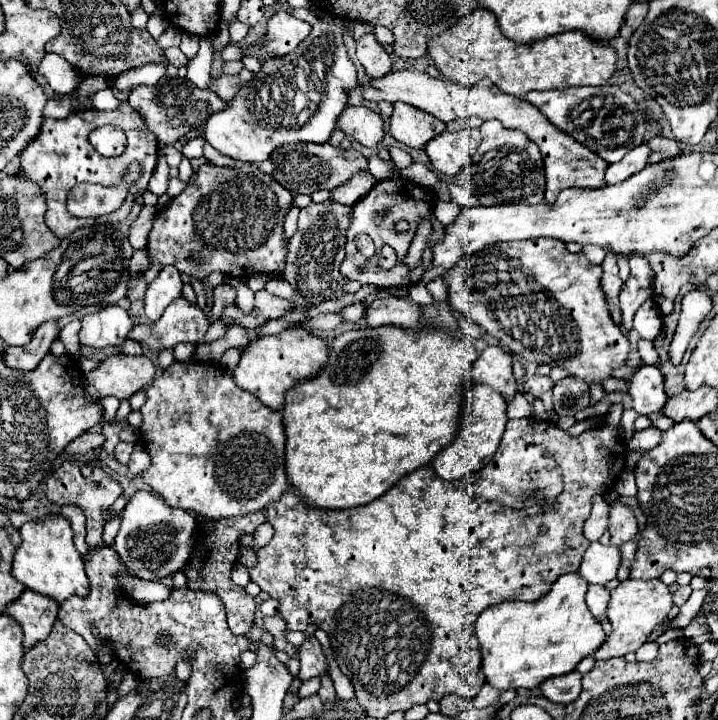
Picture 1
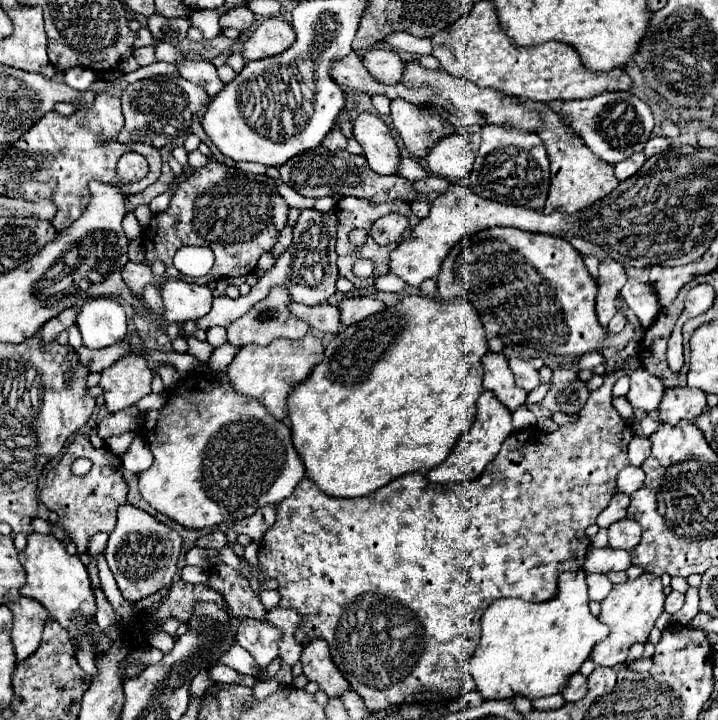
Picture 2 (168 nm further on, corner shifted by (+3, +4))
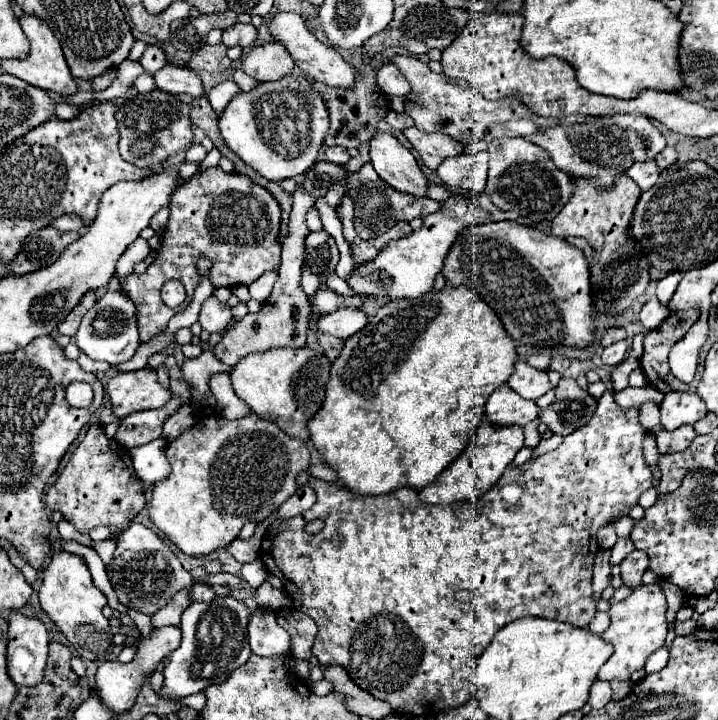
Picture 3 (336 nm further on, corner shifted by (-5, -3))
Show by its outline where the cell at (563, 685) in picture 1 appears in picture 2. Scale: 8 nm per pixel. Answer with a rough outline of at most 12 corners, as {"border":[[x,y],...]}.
{"border":[[580,672],[568,678],[562,696],[568,702],[584,698],[586,678]]}

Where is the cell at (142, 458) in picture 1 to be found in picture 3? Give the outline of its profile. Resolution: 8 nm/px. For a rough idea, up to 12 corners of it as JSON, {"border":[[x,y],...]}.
{"border":[[164,439],[130,449],[138,479],[158,483],[170,475]]}

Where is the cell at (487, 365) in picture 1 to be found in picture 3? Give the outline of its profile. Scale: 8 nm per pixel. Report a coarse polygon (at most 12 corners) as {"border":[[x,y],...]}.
{"border":[[508,383],[486,403],[494,427],[524,427],[538,417],[526,401]]}

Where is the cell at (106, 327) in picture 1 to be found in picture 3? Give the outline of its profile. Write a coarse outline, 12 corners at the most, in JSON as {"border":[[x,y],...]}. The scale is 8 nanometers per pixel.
{"border":[[106,291],[76,331],[78,349],[110,365],[140,345],[136,307]]}

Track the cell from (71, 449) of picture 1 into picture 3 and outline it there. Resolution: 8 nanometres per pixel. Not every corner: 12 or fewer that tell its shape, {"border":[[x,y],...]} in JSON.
{"border":[[172,397],[160,411],[128,415],[114,439],[128,449],[162,435],[164,421],[178,407]]}

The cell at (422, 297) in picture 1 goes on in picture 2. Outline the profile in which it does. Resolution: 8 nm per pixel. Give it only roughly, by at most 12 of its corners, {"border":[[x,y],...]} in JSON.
{"border":[[396,274],[374,280],[380,292],[402,292],[408,284]]}

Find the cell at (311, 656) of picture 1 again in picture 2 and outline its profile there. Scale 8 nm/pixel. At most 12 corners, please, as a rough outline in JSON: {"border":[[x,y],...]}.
{"border":[[324,640],[308,642],[300,662],[306,678],[330,698],[350,688]]}

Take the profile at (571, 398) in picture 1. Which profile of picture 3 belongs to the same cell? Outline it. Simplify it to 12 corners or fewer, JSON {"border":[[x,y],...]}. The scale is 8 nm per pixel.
{"border":[[562,377],[540,411],[552,433],[570,435],[594,415],[596,399]]}

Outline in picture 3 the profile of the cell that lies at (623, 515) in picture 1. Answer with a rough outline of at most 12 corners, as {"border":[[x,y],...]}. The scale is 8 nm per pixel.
{"border":[[634,549],[622,563],[624,585],[636,589],[648,569],[648,555]]}

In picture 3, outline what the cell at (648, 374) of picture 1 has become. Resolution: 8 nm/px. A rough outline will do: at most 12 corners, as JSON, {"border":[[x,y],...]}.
{"border":[[626,387],[616,391],[620,407],[646,401],[660,403],[664,393],[654,387]]}

